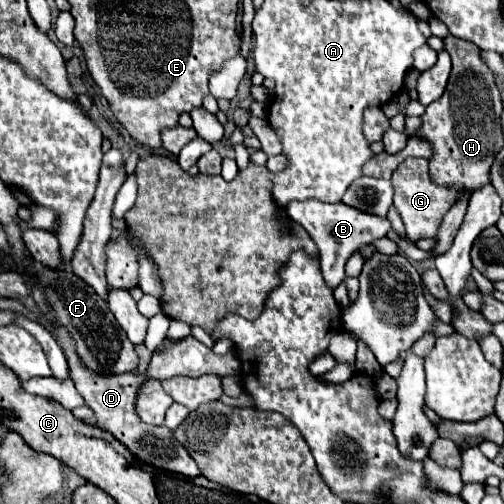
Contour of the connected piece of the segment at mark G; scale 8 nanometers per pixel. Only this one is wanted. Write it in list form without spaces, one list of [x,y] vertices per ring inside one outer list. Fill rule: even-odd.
[[[405,158],[401,166],[393,172],[391,182],[395,188],[395,208],[401,214],[407,238],[421,240],[421,238],[437,236],[443,216],[457,200],[457,188],[445,188],[439,184],[433,184],[429,176],[429,160],[423,160],[423,158]]]

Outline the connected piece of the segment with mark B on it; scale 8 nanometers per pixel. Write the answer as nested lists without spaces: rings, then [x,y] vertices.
[[[313,198],[291,200],[285,206],[285,210],[287,210],[287,216],[295,224],[303,226],[305,232],[311,236],[311,240],[317,244],[319,256],[321,256],[321,270],[323,270],[323,276],[331,288],[337,288],[343,282],[345,262],[353,252],[357,252],[365,244],[371,244],[373,240],[387,236],[387,232],[391,230],[391,224],[387,218],[377,218],[373,214],[359,212],[359,210],[355,210],[343,202],[327,204],[327,202],[319,202]]]

